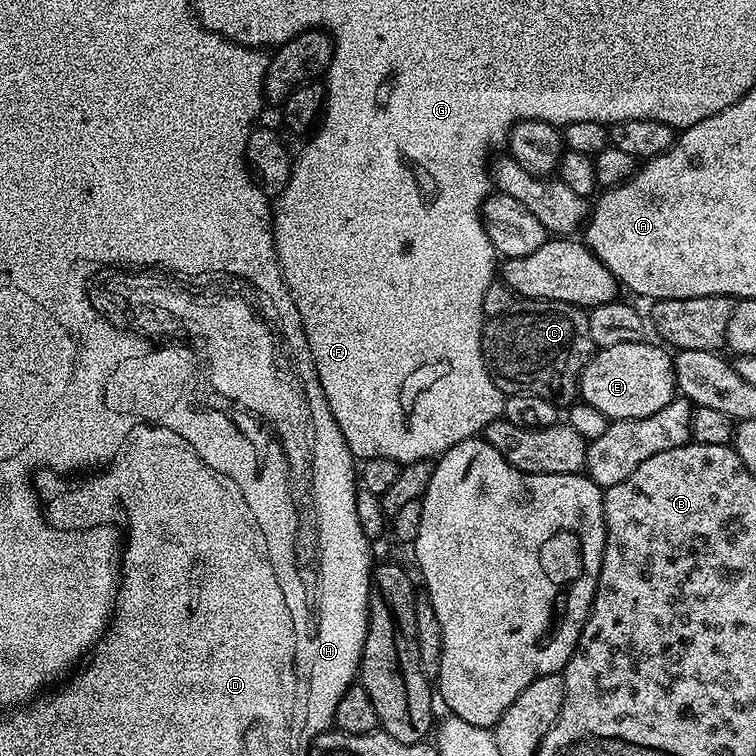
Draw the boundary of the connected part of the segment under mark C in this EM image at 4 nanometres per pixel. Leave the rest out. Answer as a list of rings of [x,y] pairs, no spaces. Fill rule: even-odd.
[[[524,300],[523,302],[514,303],[512,308],[502,314],[487,317],[484,325],[484,337],[482,338],[482,350],[484,351],[484,362],[488,366],[489,374],[492,375],[492,381],[496,383],[498,390],[504,392],[505,397],[530,394],[538,398],[546,398],[551,404],[557,406],[571,405],[577,399],[580,390],[580,375],[594,355],[594,345],[590,338],[590,326],[588,325],[585,309],[578,308],[574,304],[567,304],[561,300]]]

